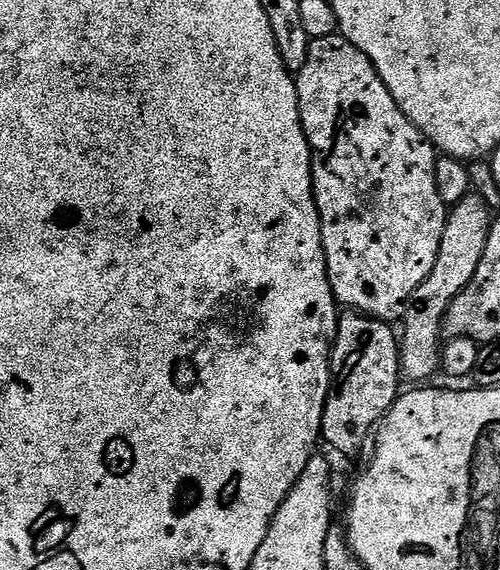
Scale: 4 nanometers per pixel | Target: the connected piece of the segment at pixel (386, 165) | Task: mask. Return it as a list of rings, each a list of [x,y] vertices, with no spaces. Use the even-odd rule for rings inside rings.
[[[338,34],[331,38],[310,40],[307,66],[303,66],[303,70],[296,73],[295,79],[301,125],[313,155],[313,197],[321,219],[321,241],[325,251],[327,274],[331,282],[333,297],[342,309],[359,312],[363,316],[373,316],[377,320],[386,322],[400,321],[405,315],[406,303],[413,297],[415,290],[427,278],[427,274],[431,274],[431,270],[435,266],[439,254],[439,242],[443,238],[443,230],[445,229],[447,205],[439,198],[439,190],[435,190],[435,166],[438,161],[435,149],[421,135],[420,130],[401,113],[395,98],[391,98],[387,86],[383,86],[375,66],[367,58],[367,54],[360,52],[344,36]]]

